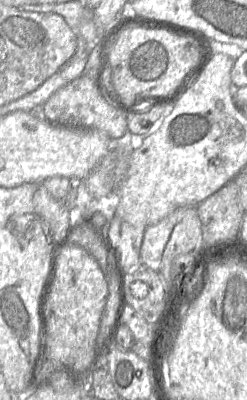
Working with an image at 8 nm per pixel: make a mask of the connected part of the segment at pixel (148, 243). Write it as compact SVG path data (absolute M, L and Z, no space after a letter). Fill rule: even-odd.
M197 206L179 207L158 223L146 228L140 249L141 264L159 271L162 256L173 228L192 207Z

